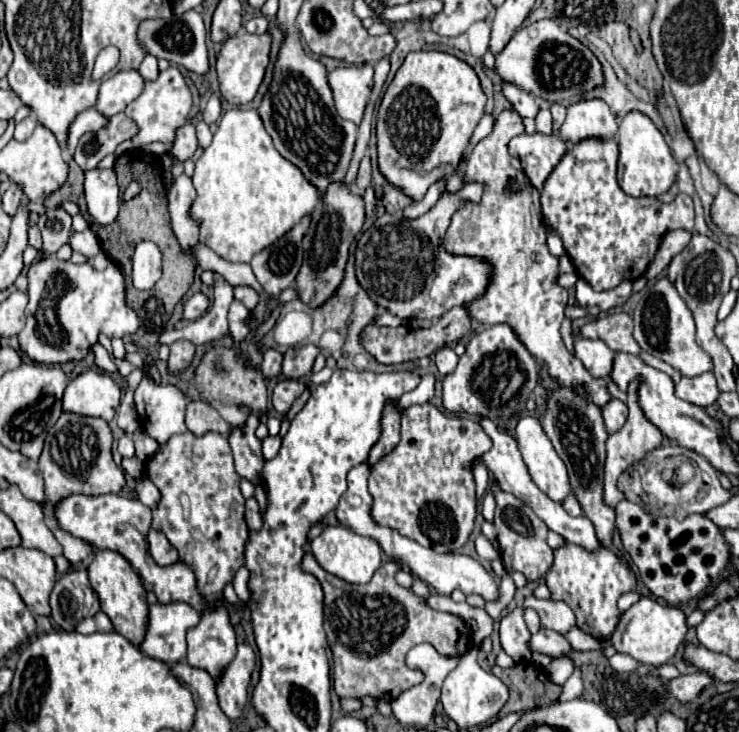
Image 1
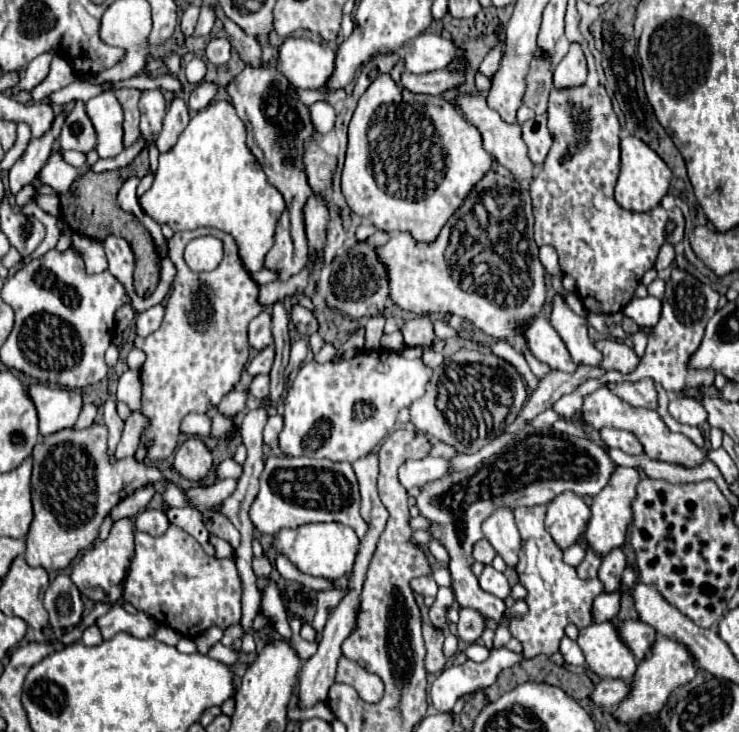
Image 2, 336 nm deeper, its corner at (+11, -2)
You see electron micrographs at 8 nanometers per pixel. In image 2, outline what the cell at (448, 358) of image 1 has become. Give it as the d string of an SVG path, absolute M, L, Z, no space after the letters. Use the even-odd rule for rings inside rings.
M419 317L419 319L409 319L403 325L403 337L407 347L427 347L433 343L433 325L429 317Z

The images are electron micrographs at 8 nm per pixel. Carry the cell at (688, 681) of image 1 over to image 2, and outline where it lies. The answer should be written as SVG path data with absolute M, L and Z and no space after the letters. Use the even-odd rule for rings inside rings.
M603 679L601 683L597 683L591 699L597 705L603 707L613 707L619 705L621 701L625 701L631 693L631 681L623 681L623 679Z

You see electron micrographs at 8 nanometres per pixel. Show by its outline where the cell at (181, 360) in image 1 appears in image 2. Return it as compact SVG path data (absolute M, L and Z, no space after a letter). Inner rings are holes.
M209 227L175 233L169 239L169 257L177 267L177 277L165 305L165 319L155 333L145 339L135 339L135 347L147 353L147 361L141 367L143 401L139 411L149 425L141 433L139 443L147 449L147 459L151 461L167 459L175 451L185 415L207 413L211 405L219 405L237 385L249 357L249 321L263 311L257 299L259 285L239 261L237 245L231 235ZM199 235L213 235L223 241L223 261L209 273L191 271L183 259L185 245ZM203 321L209 321L209 329Z

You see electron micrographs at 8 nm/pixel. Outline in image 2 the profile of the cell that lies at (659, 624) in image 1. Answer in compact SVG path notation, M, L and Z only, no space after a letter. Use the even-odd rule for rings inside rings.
M603 621L579 631L579 647L585 653L587 667L601 677L631 679L637 661L627 643L621 639L617 621Z

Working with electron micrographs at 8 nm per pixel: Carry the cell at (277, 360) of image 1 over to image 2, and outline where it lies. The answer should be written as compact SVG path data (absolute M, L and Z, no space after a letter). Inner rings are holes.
M261 311L249 323L249 345L253 349L257 349L257 351L263 351L271 343L273 343L273 335L271 335L271 315L269 315L269 311Z

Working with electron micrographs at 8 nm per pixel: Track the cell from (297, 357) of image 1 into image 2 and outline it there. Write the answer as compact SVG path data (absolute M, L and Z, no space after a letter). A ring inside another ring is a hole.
M269 345L247 365L247 373L253 377L255 375L267 375L273 367L273 359L275 359L275 347Z

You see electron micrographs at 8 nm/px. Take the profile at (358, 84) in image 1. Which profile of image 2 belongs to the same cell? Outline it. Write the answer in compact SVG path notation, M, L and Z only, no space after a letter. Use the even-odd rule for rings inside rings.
M285 39L279 47L279 63L299 89L327 89L335 71L335 51L311 39Z

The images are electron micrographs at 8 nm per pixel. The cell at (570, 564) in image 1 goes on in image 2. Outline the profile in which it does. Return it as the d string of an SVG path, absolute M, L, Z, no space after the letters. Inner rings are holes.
M533 505L533 507L517 507L513 509L515 523L521 533L523 545L519 553L517 573L519 583L527 589L527 615L513 619L509 623L509 631L515 639L523 645L523 655L527 659L535 655L551 655L559 649L561 639L565 637L565 627L569 623L577 625L579 629L593 625L593 601L599 593L603 593L603 583L599 577L595 579L581 579L575 571L575 567L567 565L561 557L561 549L553 541L553 537L547 533L543 521L545 521L545 505Z

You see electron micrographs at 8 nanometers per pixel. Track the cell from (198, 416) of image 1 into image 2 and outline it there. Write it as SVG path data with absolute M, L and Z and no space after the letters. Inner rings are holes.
M187 437L175 451L173 467L187 479L203 479L213 469L211 449L199 437Z

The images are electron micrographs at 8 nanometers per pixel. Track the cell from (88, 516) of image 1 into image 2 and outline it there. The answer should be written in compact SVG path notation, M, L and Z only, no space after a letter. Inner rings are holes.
M169 525L167 533L161 537L151 537L147 533L135 533L135 553L125 581L123 599L133 603L135 609L151 613L157 623L173 627L183 637L193 637L205 633L209 627L221 627L223 631L237 625L241 619L241 579L237 575L233 559L209 557L203 547L177 525Z

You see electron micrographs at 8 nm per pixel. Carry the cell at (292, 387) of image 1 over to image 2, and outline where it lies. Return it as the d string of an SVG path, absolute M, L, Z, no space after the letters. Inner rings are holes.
M257 375L257 377L253 377L249 393L253 397L257 397L257 399L267 399L269 397L269 375Z

